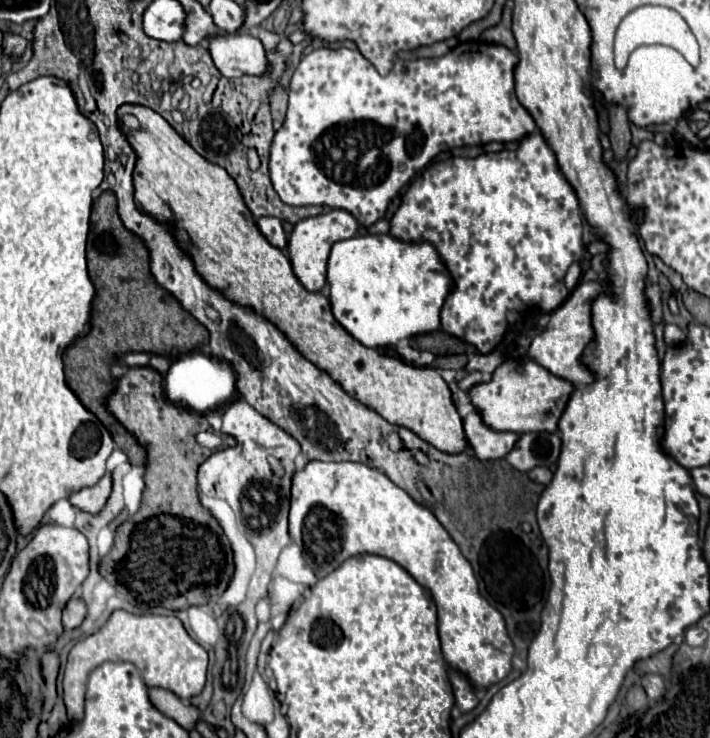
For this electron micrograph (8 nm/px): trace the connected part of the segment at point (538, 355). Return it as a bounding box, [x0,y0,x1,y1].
[528,282,606,386]

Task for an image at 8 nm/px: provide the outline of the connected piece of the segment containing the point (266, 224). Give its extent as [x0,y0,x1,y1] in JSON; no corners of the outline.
[256,216,286,250]

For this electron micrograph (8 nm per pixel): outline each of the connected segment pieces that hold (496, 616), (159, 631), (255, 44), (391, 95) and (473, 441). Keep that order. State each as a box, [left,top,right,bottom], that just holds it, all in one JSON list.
[[288,460,514,688],[62,610,208,722],[208,34,270,76],[268,40,536,226],[462,412,518,460]]

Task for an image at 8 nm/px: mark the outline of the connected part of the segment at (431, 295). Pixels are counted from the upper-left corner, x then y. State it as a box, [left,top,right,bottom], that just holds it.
[326,234,452,346]

